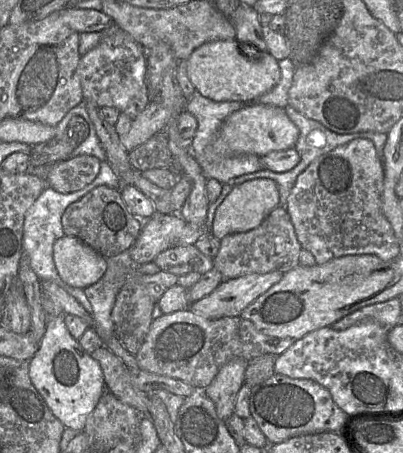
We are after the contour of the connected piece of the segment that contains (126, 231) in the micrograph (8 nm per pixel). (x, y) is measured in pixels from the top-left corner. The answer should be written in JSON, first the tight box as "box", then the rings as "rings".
{"box":[61,185,142,258],"rings":[[[106,185],[92,189],[70,204],[61,221],[65,235],[78,238],[105,258],[131,248],[142,229],[142,220],[128,210],[120,190]]]}

